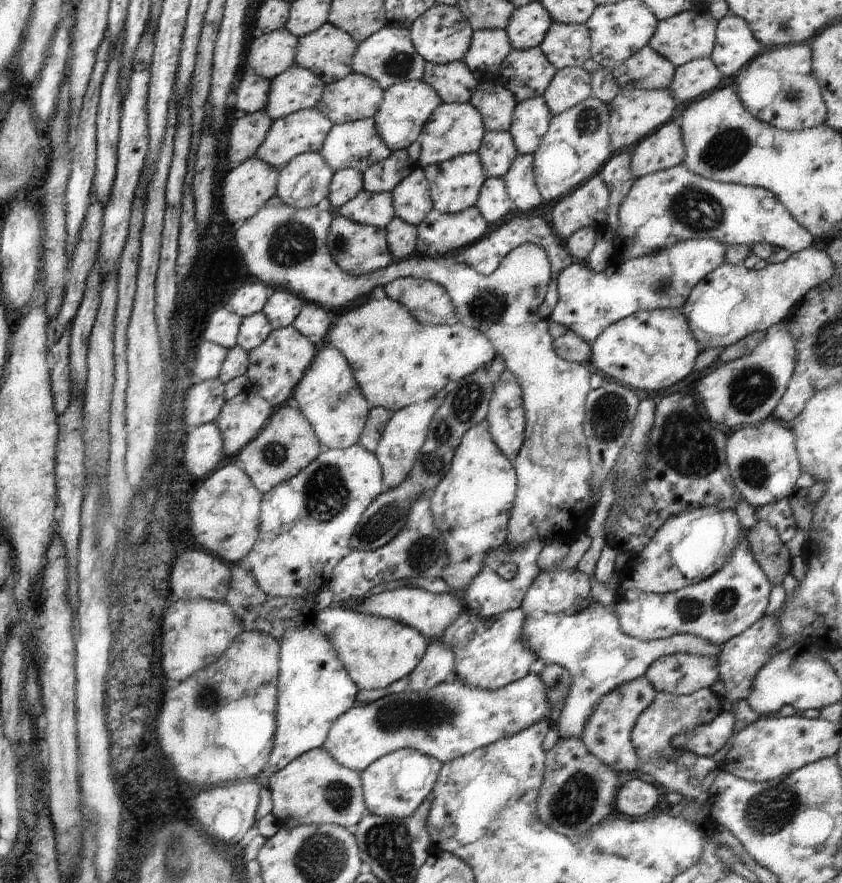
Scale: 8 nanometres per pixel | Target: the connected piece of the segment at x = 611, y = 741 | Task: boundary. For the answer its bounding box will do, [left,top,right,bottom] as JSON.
[581,676,657,772]

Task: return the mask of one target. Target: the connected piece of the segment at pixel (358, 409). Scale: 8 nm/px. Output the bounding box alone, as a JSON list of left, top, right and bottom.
[292,348,372,449]

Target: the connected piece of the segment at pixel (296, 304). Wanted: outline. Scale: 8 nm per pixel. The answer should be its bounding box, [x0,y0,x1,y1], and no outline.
[262,288,304,329]

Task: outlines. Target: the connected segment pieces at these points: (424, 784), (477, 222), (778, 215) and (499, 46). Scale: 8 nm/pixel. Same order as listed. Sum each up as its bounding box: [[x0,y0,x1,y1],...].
[[360,749,442,819],[415,206,488,257],[614,163,814,259],[463,29,512,76]]

